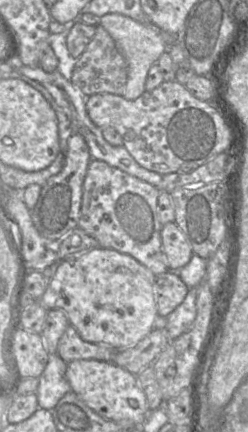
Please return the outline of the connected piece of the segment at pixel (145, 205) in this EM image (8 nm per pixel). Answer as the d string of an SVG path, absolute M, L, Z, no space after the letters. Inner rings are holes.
M91 159L83 183L78 228L95 238L99 247L130 255L158 277L169 271L157 212L159 194L153 185L102 160Z

